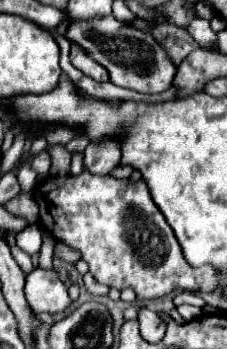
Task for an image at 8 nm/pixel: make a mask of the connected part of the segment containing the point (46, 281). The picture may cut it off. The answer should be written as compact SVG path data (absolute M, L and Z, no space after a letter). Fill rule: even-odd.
M34 268L26 276L24 294L34 312L48 312L48 314L64 312L72 302L66 284L60 280L56 270Z

